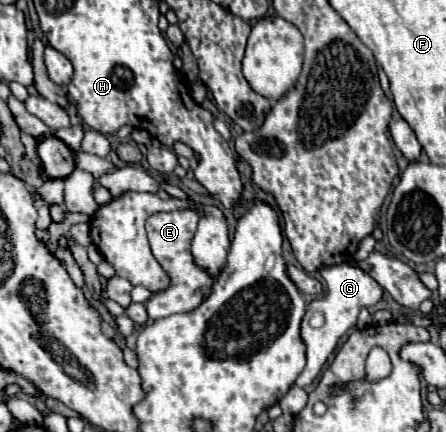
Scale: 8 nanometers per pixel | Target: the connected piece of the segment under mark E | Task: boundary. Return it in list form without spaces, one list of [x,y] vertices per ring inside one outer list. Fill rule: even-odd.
[[[184,208],[184,210],[174,210],[174,212],[158,212],[158,214],[148,216],[146,220],[145,228],[150,246],[152,246],[152,254],[170,278],[170,286],[162,292],[152,294],[152,298],[146,302],[146,310],[152,320],[160,320],[178,312],[180,314],[192,312],[206,300],[206,294],[210,294],[214,276],[208,270],[200,268],[194,262],[194,256],[190,252],[190,242],[196,232],[196,224],[202,216],[206,216],[206,212],[200,208]]]

